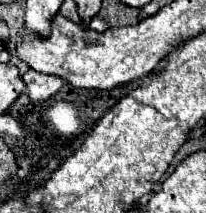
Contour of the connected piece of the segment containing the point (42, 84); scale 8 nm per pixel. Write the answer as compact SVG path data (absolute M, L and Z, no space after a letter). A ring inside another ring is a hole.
M28 69L22 75L22 79L26 83L26 89L28 89L28 95L32 101L48 101L64 85L64 81L60 81L60 77L36 73L34 69Z

